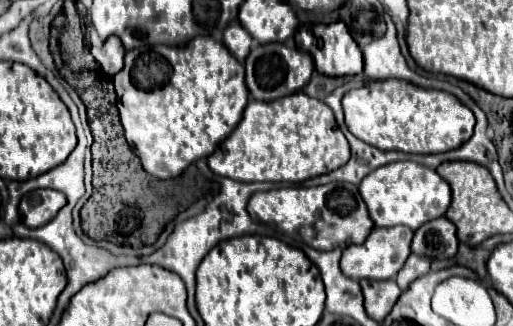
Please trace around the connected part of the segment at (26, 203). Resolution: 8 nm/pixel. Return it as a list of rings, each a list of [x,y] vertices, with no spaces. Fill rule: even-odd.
[[[35,189],[23,195],[19,203],[19,215],[21,215],[23,225],[41,227],[41,225],[47,225],[65,203],[67,199],[65,195],[61,195],[61,191]]]

